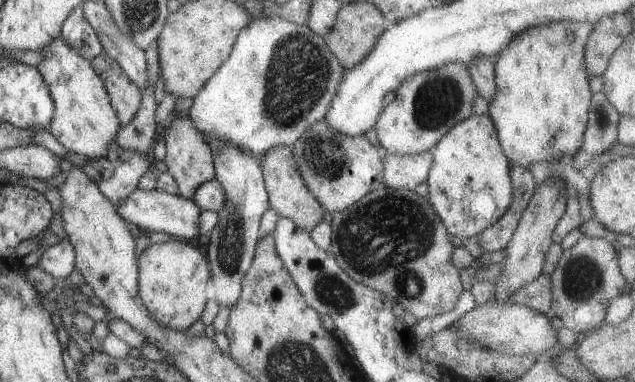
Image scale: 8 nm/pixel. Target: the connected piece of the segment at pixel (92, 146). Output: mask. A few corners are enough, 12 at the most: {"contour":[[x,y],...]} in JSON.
{"contour":[[62,40],[37,69],[54,99],[48,131],[102,158],[121,126],[91,60]]}

